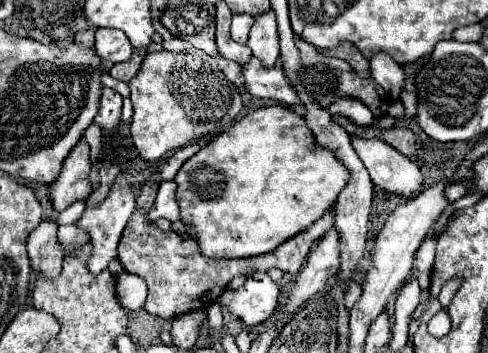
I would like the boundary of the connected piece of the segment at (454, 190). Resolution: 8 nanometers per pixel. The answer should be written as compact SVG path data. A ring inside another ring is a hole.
M451 184L447 190L445 190L445 196L449 202L455 202L459 198L463 198L468 192L468 188L464 184Z

